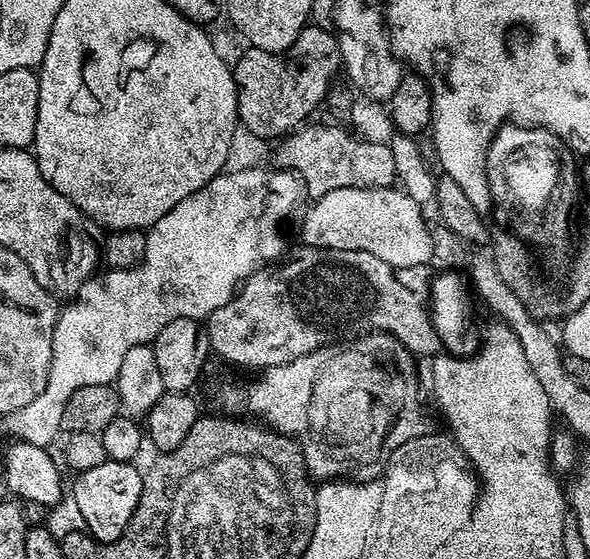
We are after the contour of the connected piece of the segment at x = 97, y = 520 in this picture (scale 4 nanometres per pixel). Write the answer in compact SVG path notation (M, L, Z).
M111 461L97 465L95 469L86 469L75 476L76 484L71 484L74 499L78 503L83 526L87 534L98 543L113 543L129 530L134 509L142 497L144 476L135 462L113 463Z

